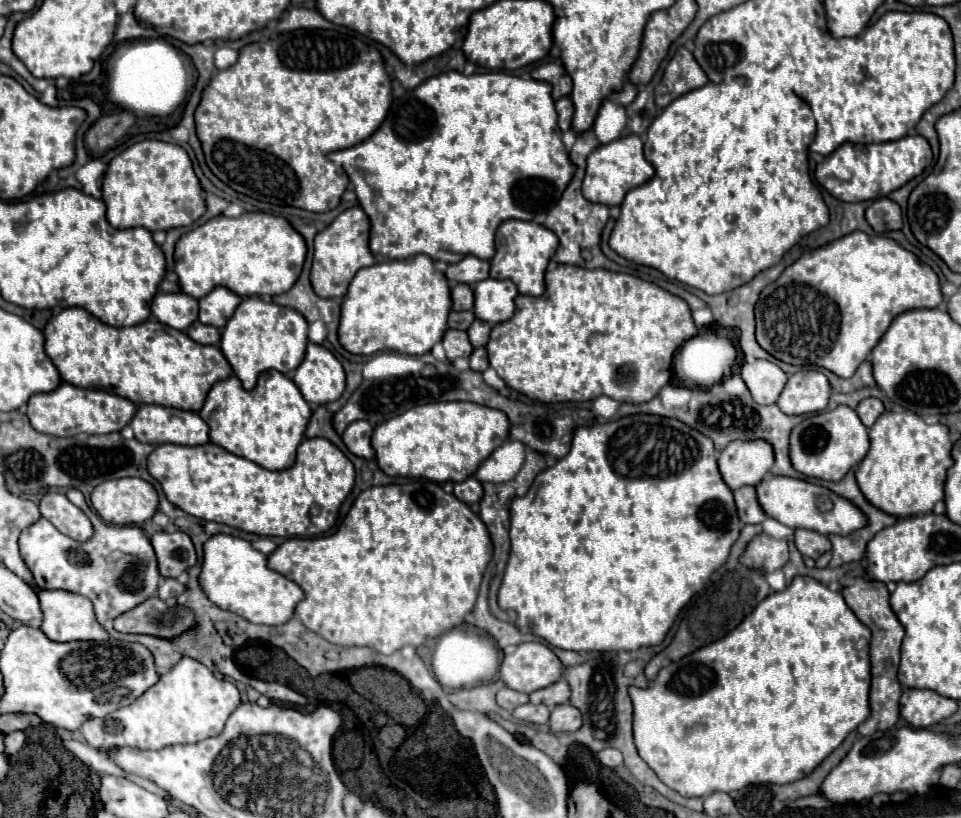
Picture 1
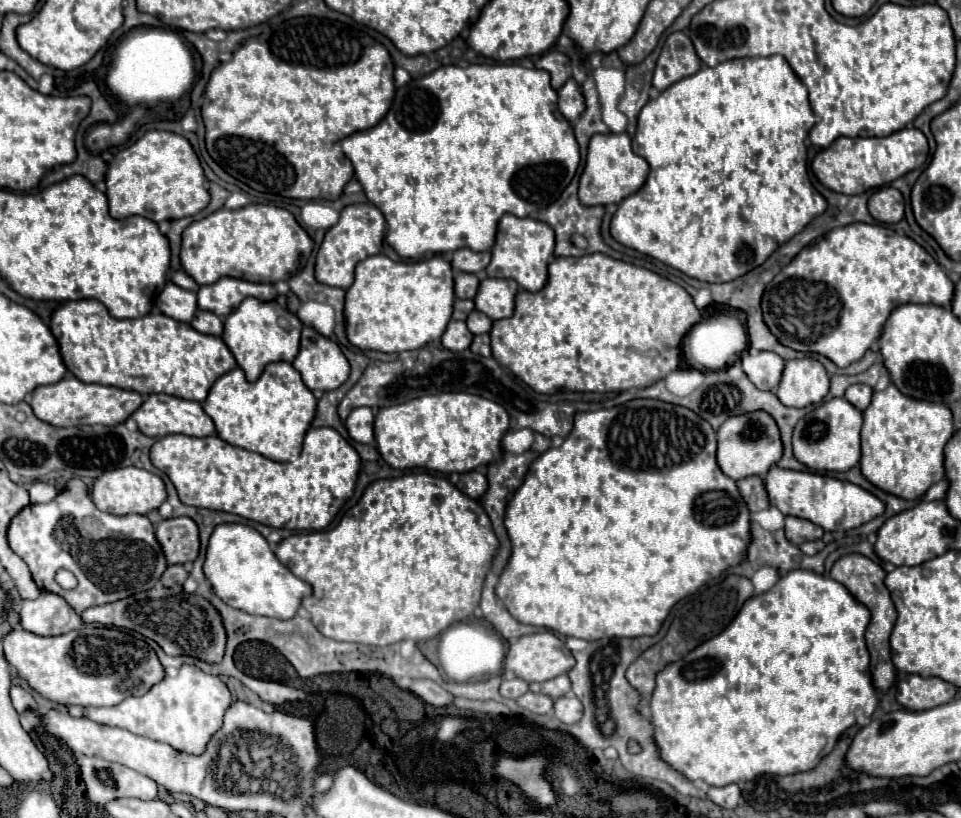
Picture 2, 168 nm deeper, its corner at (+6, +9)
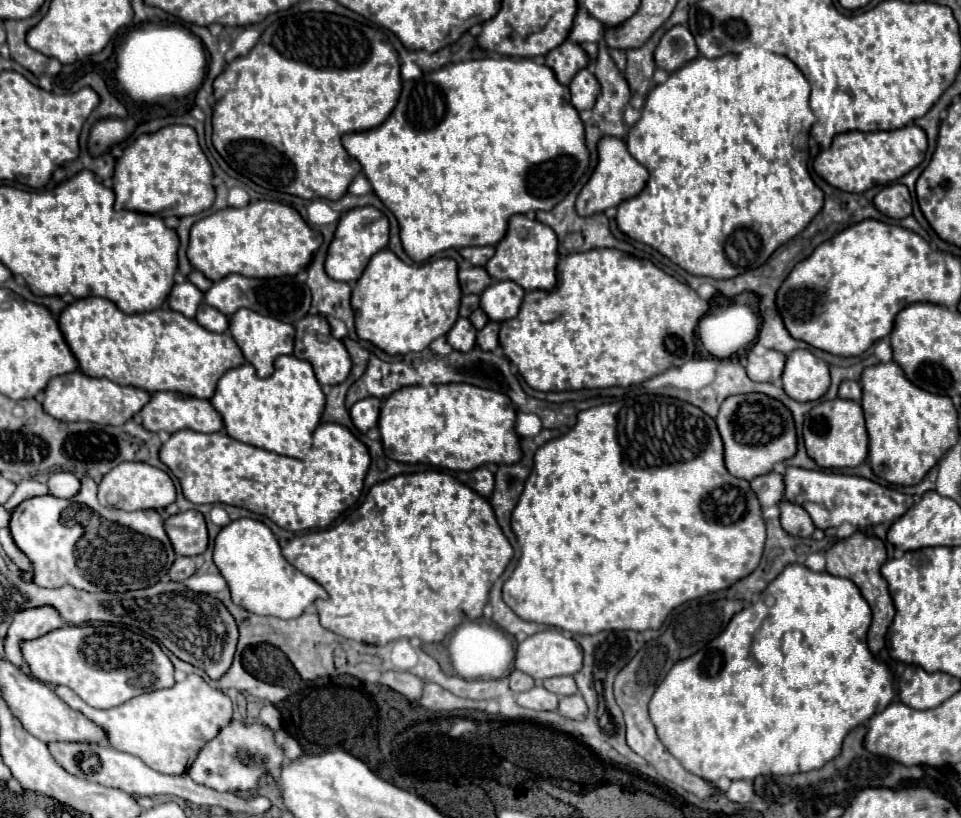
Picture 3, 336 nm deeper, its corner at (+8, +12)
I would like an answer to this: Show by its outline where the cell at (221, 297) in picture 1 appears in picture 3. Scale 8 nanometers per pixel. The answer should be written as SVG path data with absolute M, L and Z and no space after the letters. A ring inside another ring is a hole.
M228 275L216 283L204 293L204 301L212 305L214 309L220 309L224 315L236 313L240 307L260 311L262 315L276 317L286 323L296 323L310 311L310 289L304 283L298 283L292 277L280 277L280 279L248 279L244 275Z

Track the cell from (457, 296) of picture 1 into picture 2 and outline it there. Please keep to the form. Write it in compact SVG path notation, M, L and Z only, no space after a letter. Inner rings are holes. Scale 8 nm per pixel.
M460 272L454 278L454 290L458 298L474 298L478 292L478 286L480 286L480 278L476 274Z

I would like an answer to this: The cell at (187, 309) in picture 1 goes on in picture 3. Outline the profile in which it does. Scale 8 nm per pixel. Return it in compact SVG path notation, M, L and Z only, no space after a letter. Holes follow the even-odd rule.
M190 281L176 283L168 295L168 305L170 309L176 309L178 313L184 313L184 317L194 317L196 309L202 301L202 291L194 287Z

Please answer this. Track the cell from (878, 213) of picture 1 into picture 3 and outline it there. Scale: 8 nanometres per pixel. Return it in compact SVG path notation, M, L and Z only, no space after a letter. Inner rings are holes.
M902 183L886 185L876 197L874 197L876 209L890 217L890 219L904 219L912 213L912 197Z

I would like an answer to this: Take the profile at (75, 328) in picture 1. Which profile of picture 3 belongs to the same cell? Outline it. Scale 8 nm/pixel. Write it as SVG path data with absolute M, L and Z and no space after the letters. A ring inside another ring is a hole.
M86 297L68 305L58 319L60 331L78 359L80 371L90 377L104 377L118 385L130 385L144 389L148 393L154 391L176 391L182 395L210 399L214 395L218 379L228 371L244 363L244 355L238 349L236 341L230 333L212 333L200 327L194 319L184 317L172 309L154 309L148 313L126 315L112 301L102 297Z

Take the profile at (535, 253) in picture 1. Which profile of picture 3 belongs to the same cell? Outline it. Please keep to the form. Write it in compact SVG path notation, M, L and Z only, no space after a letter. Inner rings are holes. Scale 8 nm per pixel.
M514 215L508 221L508 231L504 239L496 245L494 257L486 263L486 271L492 279L498 281L510 279L526 291L534 289L548 291L556 285L556 259L558 259L556 249L558 249L558 239L548 225L536 219L528 219L526 215Z

